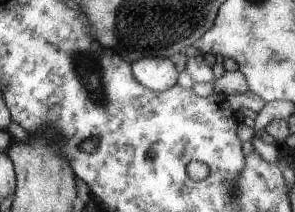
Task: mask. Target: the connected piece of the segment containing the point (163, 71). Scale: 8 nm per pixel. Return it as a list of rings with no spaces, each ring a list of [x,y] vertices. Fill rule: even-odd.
[[[142,57],[132,63],[132,71],[139,82],[156,92],[172,88],[178,78],[174,63],[160,57]]]

